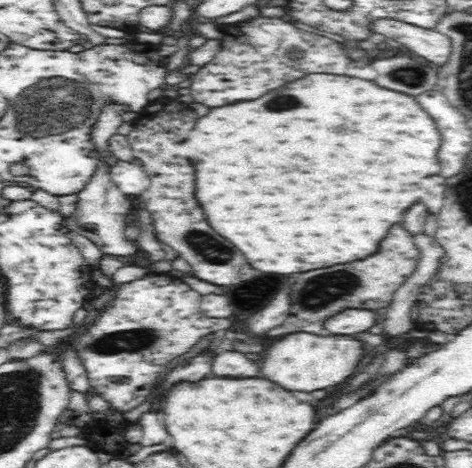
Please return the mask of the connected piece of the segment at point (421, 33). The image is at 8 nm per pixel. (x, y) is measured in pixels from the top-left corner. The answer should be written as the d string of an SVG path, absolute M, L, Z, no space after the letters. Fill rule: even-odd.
M379 19L371 28L385 37L399 41L415 57L429 61L437 68L437 73L451 57L451 40L434 29L412 26L396 19Z

